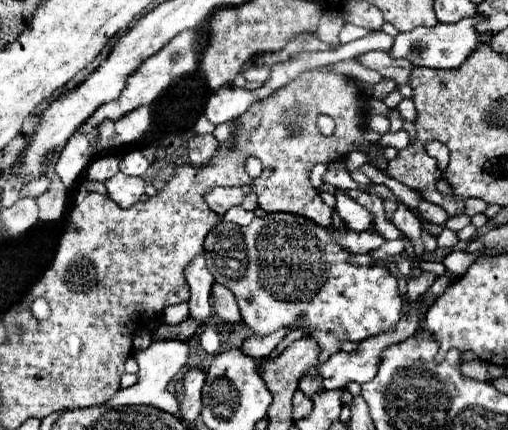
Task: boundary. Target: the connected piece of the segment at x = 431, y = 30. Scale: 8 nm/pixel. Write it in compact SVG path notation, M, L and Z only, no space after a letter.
M474 15L468 17L464 21L452 23L452 25L436 25L436 27L416 27L408 33L398 33L396 41L390 49L392 57L406 57L410 63L414 63L416 67L432 67L432 69L454 69L462 63L462 59L466 59L476 45L486 43L490 33L478 33L474 29L474 23L482 21L482 17Z

